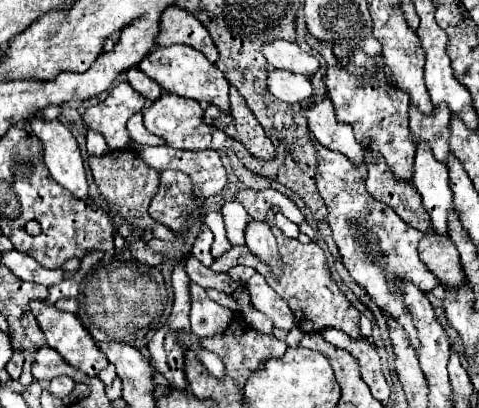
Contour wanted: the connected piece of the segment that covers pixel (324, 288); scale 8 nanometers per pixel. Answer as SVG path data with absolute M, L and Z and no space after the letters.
M273 227L273 235L277 239L279 255L283 261L283 273L279 277L277 275L273 277L271 269L265 263L261 263L245 245L233 247L227 253L223 253L219 259L215 259L211 269L215 273L221 273L221 271L227 273L235 265L253 267L259 275L265 277L265 281L271 285L271 289L277 291L277 295L289 303L289 307L295 315L295 323L303 333L319 333L323 329L339 329L339 331L347 333L351 339L357 339L359 337L359 311L353 309L353 305L347 301L347 297L339 291L337 283L331 279L327 257L323 253L323 249L317 243L303 245L297 239L285 237L279 227Z

